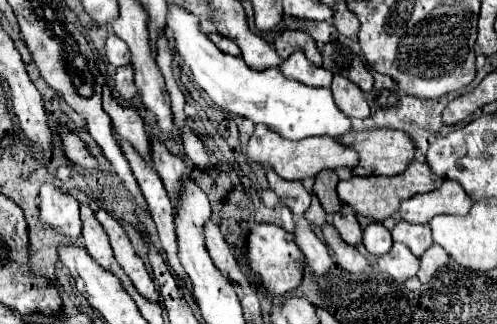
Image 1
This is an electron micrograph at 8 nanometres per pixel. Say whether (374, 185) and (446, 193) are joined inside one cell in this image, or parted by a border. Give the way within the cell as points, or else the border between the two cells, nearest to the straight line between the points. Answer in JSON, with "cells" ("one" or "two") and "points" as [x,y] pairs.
{"cells":"two","points":[[396,216],[400,203],[403,200],[411,198],[411,196],[420,193],[436,190],[443,183],[443,179]]}

